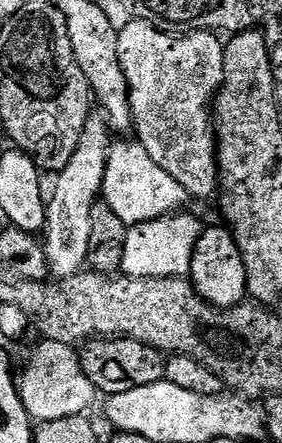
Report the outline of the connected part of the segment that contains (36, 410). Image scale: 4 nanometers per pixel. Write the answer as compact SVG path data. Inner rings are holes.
M42 340L33 353L25 374L20 374L21 402L27 407L27 415L35 423L51 419L67 419L71 415L82 415L99 397L99 390L87 379L81 366L78 350L67 343Z

